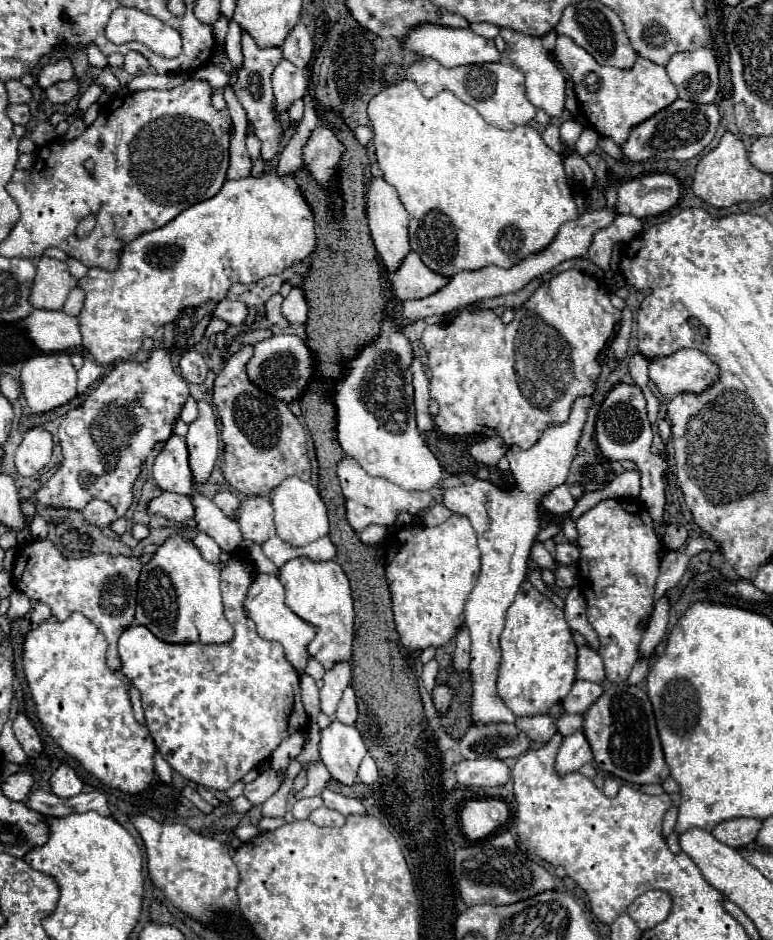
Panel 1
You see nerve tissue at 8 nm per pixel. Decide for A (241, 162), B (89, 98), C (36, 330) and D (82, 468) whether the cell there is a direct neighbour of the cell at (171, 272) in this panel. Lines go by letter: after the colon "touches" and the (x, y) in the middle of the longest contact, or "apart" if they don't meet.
A: touches (238, 178)
B: apart
C: touches (80, 330)
D: touches (121, 359)

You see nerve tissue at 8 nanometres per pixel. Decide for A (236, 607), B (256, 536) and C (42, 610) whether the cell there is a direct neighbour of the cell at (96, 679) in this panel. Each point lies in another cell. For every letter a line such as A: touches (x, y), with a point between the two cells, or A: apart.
A: touches (152, 736)
B: apart
C: touches (41, 622)

